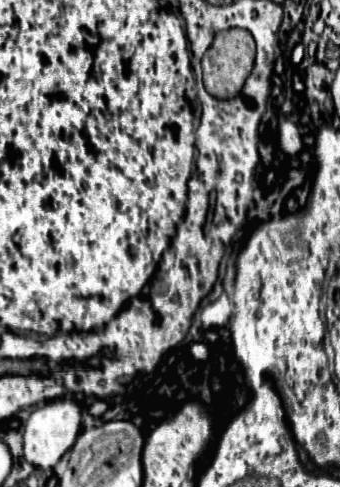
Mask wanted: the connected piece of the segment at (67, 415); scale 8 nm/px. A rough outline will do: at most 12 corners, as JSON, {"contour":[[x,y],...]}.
{"contour":[[59,398],[25,424],[27,462],[51,470],[81,432],[81,404]]}

